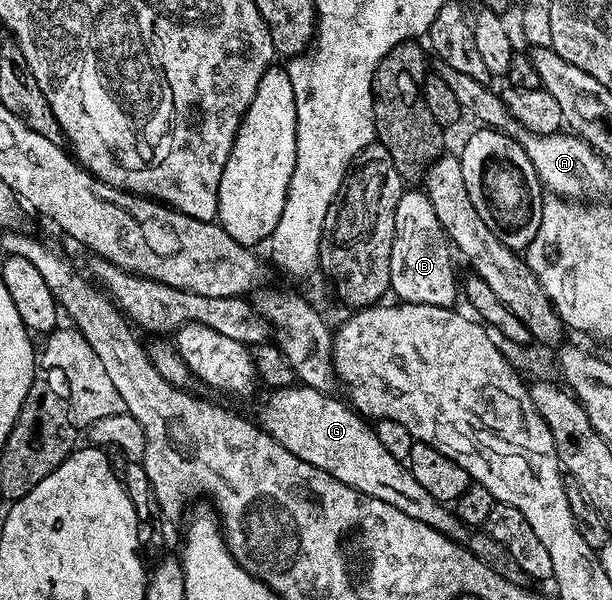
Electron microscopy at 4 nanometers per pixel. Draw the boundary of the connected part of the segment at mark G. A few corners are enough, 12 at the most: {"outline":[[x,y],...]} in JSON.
{"outline":[[271,390],[258,424],[290,455],[426,523],[507,581],[516,561],[382,447],[339,396]]}

